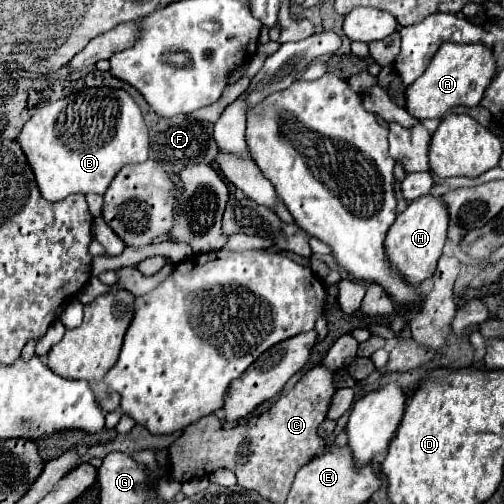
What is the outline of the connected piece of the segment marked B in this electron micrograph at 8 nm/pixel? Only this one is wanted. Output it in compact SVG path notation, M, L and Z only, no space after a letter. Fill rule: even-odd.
M91 87L37 109L17 143L29 159L43 199L61 201L73 193L103 195L123 165L147 159L149 131L139 105L127 91Z

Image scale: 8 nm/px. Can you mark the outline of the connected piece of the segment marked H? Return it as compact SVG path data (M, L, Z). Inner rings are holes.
M423 195L421 199L413 201L403 213L399 213L395 223L389 227L385 251L389 253L389 261L401 269L401 275L405 281L409 281L409 285L419 285L421 281L433 277L447 239L447 223L449 215L443 201L431 195Z

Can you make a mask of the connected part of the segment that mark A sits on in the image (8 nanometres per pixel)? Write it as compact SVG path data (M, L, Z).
M443 43L431 59L427 71L405 91L407 111L419 119L441 119L449 109L457 105L477 107L489 87L497 69L493 49L481 43Z

